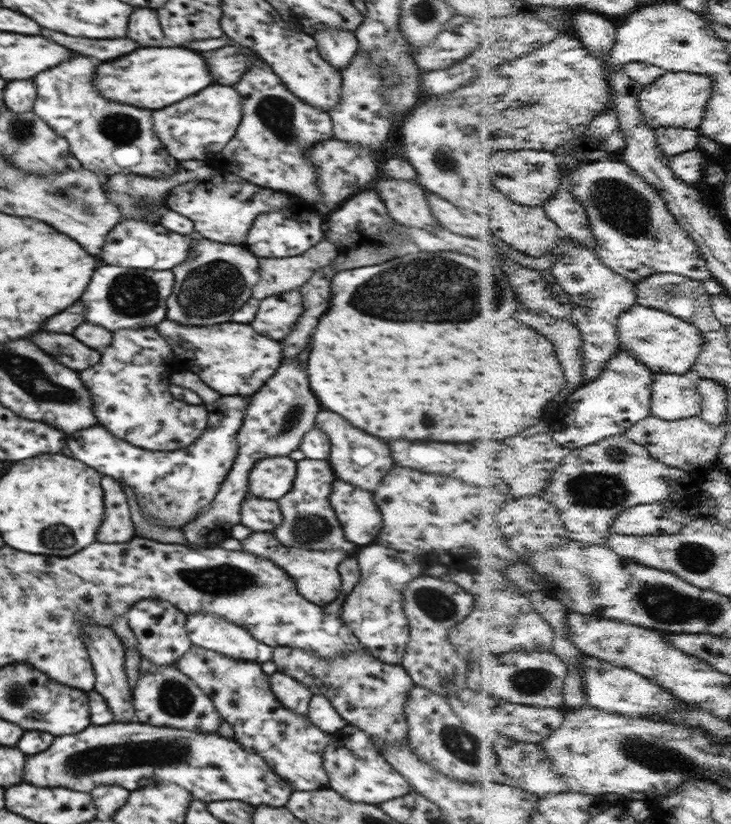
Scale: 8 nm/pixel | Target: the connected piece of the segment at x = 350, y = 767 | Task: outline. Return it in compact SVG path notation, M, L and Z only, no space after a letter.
M346 725L331 733L331 742L323 750L324 770L328 773L330 789L354 803L380 806L384 802L406 796L410 784L382 756L367 733Z

